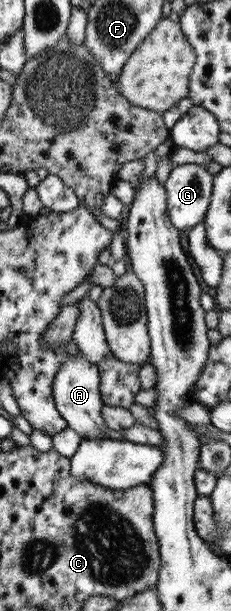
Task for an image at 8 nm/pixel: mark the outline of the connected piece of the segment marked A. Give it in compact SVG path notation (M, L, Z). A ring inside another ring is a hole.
M78 353L64 362L54 376L52 384L52 399L60 416L66 420L68 428L82 436L84 440L103 437L107 425L102 419L103 401L100 393L100 374L96 364L92 364Z

